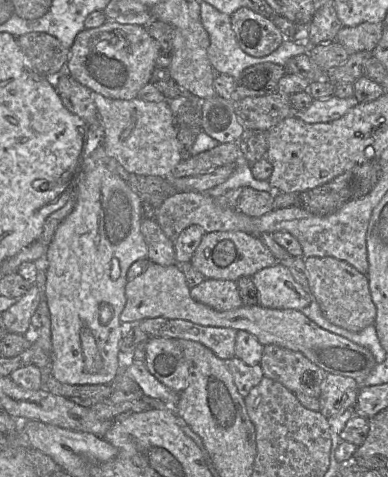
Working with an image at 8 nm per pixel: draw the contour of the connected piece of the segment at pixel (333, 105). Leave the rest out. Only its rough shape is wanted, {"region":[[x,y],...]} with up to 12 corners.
{"region":[[354,96],[313,99],[292,115],[306,123],[339,119],[358,103]]}

